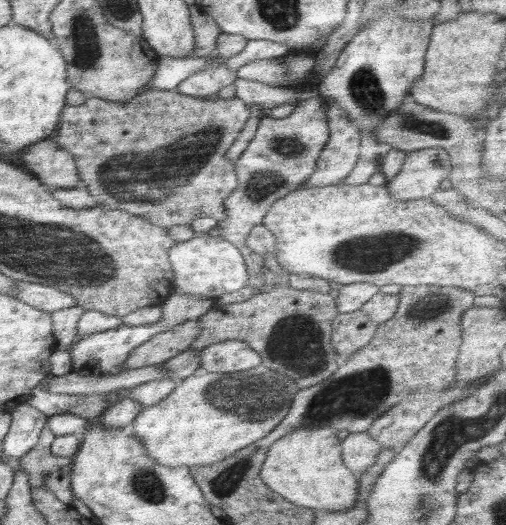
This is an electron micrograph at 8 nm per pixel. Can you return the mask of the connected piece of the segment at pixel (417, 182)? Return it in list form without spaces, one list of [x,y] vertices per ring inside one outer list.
[[[429,147],[408,152],[395,178],[385,185],[395,201],[429,199],[452,172],[453,162],[441,147]]]

